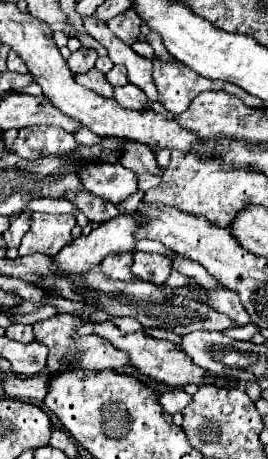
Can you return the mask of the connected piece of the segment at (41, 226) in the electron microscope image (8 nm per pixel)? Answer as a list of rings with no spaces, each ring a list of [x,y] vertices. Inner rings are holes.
[[[33,214],[31,230],[23,236],[19,256],[23,254],[47,254],[55,256],[63,246],[71,244],[71,230],[77,226],[73,214]]]

